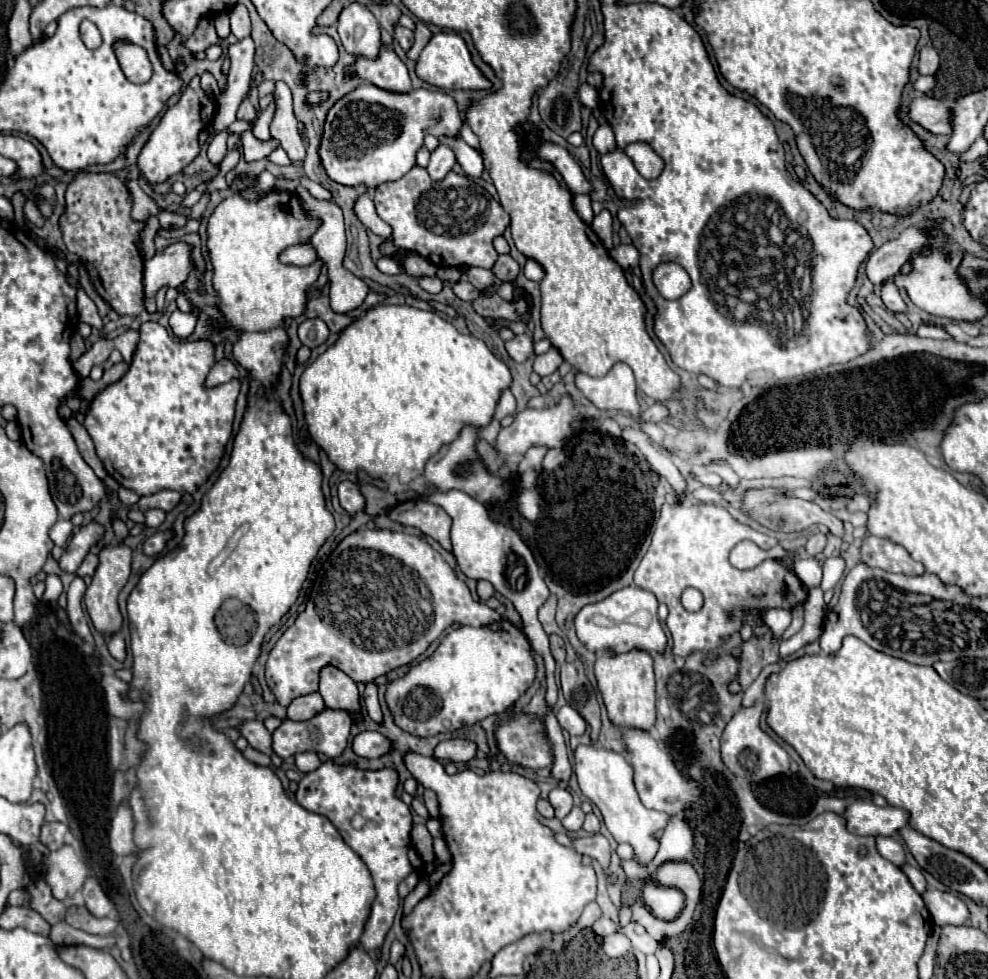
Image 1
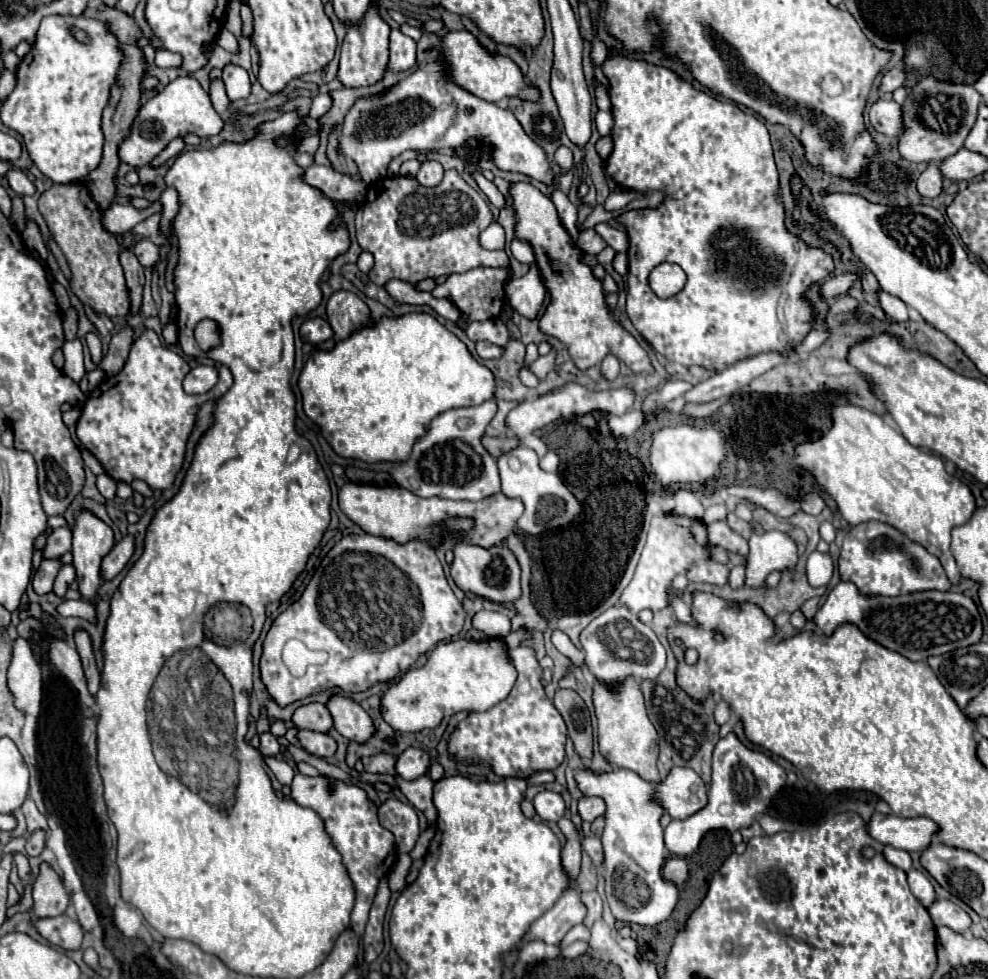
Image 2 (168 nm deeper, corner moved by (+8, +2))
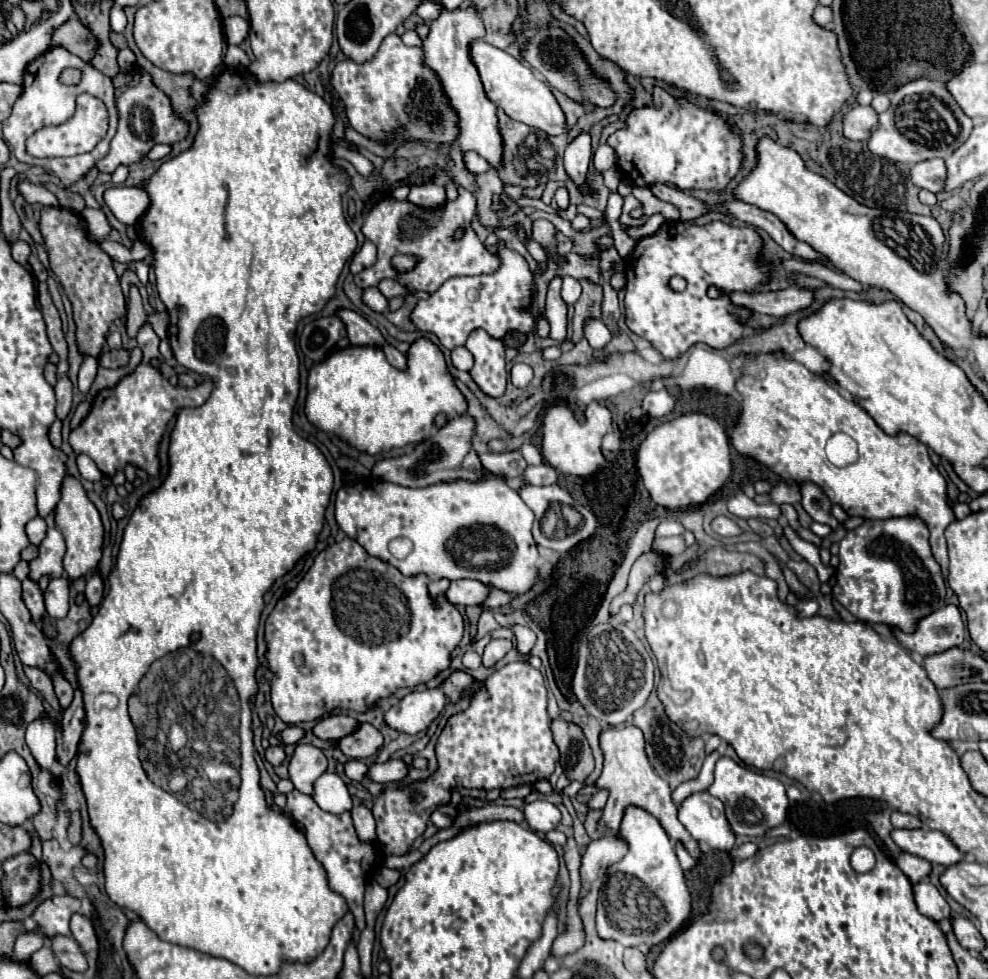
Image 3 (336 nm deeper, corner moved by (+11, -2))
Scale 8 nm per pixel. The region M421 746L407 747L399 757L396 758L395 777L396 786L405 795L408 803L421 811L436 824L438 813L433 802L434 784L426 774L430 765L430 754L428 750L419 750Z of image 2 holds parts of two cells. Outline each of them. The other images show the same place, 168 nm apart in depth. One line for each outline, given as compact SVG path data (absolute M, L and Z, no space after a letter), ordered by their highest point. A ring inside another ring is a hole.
M421 746L407 747L399 757L396 758L395 772L404 780L415 780L426 774L430 765L430 754L428 750L419 750Z
M393 774L395 777L396 786L405 795L408 803L416 808L416 811L421 811L436 824L438 813L433 802L434 784L430 777L425 775L415 778L415 780L404 780L398 774Z

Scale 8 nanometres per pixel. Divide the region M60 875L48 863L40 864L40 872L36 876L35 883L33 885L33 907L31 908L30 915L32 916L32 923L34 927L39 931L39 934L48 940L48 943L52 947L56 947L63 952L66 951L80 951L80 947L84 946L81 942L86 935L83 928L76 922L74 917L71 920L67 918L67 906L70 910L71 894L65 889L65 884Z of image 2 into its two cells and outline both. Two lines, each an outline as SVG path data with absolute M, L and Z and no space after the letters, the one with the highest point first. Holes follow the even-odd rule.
M40 864L40 872L36 876L32 890L32 923L41 922L42 919L55 919L69 912L67 906L70 910L71 894L65 889L63 881L50 864Z
M64 914L55 919L42 919L41 922L34 923L34 927L52 947L63 952L80 951L80 947L84 946L81 940L86 935L76 919L71 917L69 920L68 916L69 914Z

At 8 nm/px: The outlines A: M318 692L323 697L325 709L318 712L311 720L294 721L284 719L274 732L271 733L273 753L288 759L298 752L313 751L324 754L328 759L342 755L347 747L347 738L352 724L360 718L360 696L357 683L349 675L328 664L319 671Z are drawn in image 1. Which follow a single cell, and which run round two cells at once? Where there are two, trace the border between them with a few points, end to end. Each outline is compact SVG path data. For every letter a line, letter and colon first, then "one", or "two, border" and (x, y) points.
A: two, border (325, 707), (347, 709), (354, 721)

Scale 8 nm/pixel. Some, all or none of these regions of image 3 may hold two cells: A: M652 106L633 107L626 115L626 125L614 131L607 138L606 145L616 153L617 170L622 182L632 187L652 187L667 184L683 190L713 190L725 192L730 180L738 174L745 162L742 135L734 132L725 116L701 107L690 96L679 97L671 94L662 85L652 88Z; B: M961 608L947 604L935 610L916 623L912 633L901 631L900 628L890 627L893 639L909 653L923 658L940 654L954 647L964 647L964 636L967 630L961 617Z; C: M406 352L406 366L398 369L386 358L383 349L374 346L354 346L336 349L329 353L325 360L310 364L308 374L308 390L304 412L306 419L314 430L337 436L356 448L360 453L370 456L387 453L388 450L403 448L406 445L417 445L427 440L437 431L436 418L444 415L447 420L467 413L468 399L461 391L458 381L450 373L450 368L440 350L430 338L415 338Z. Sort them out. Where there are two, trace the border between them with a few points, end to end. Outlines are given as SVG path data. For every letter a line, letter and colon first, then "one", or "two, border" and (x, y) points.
A: one
B: one
C: one

